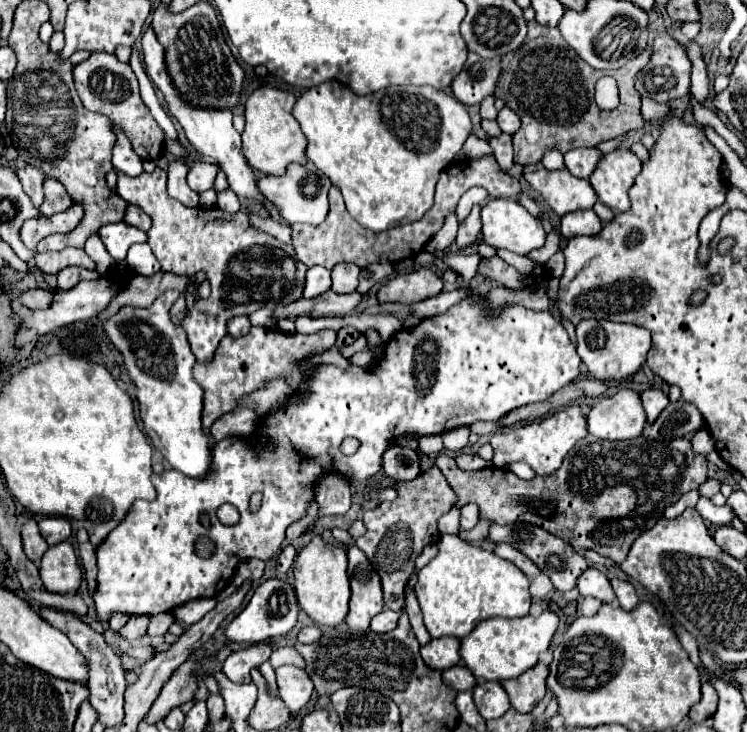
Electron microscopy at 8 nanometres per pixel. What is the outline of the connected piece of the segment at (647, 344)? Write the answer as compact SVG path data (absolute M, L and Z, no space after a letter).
M583 319L577 327L577 353L585 367L589 369L591 377L599 381L621 381L645 363L647 353L651 349L651 333L643 327L627 325L627 323L613 323L613 321L597 321L597 319Z

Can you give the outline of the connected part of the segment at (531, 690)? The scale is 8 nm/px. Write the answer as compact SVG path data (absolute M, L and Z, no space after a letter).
M537 663L529 671L521 673L515 679L503 681L503 689L509 695L511 707L519 713L529 713L543 697L545 697L545 681L547 681L549 669L543 663Z

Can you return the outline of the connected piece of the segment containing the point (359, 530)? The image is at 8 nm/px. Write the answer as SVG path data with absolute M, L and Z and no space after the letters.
M359 520L354 521L354 523L348 529L351 540L347 543L339 543L345 550L348 550L351 546L355 545L356 540L366 532L364 523Z

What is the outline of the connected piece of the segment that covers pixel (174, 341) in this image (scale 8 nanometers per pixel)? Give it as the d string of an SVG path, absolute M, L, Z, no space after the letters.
M165 291L147 309L125 305L117 315L107 319L103 327L107 337L125 357L125 367L137 387L139 413L151 445L163 453L173 469L199 479L207 477L211 471L213 457L209 437L201 425L203 389L195 385L191 375L195 355L191 353L183 327L173 325L169 319L169 309L179 295L179 291Z

